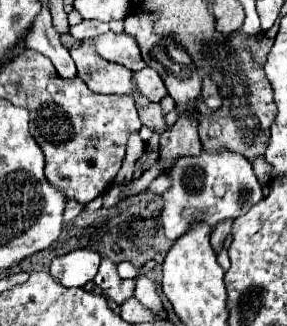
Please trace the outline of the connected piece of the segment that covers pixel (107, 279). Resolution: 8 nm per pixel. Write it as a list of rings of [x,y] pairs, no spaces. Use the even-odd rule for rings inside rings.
[[[109,259],[101,261],[99,273],[93,279],[97,283],[97,287],[101,287],[105,291],[105,295],[115,301],[117,305],[121,305],[123,301],[127,301],[129,297],[133,297],[133,289],[135,289],[135,279],[121,279],[117,273],[117,265]]]

